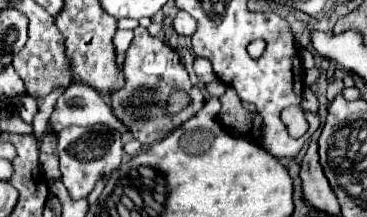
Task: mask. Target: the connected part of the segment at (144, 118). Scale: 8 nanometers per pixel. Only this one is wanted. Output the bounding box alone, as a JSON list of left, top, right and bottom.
[110,26,204,146]

